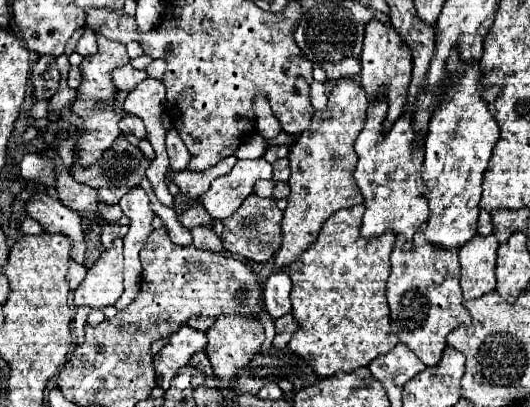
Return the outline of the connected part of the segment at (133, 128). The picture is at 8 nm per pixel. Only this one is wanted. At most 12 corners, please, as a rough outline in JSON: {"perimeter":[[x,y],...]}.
{"perimeter":[[136,115],[120,121],[122,133],[132,133],[146,139],[146,127]]}

